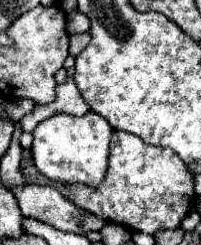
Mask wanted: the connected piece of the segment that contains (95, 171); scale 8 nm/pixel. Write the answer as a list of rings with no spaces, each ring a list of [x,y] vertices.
[[[67,113],[53,115],[37,125],[33,131],[33,161],[35,167],[51,181],[63,185],[89,185],[99,187],[107,173],[109,139],[113,127],[97,113],[87,113],[83,117],[73,117]]]

